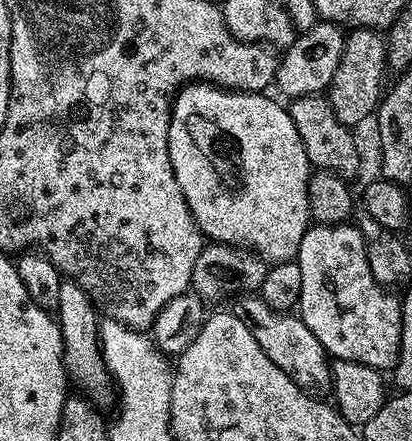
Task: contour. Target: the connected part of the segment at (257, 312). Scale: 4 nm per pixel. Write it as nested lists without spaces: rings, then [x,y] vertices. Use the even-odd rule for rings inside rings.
[[[249,293],[233,298],[230,303],[230,310],[246,329],[250,329],[250,334],[254,336],[254,341],[258,341],[258,349],[294,381],[307,395],[324,397],[332,390],[332,363],[330,356],[325,351],[322,341],[306,329],[306,325],[300,319],[299,314],[276,311],[266,301],[261,299],[259,294]]]

